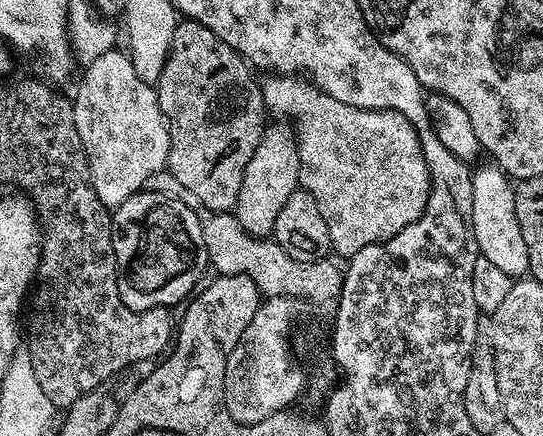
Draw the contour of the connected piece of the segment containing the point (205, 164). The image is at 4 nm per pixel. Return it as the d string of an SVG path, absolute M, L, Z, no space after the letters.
M182 18L174 31L174 39L171 41L169 55L166 57L166 63L163 65L162 72L155 84L159 109L164 113L165 122L169 125L169 162L167 170L175 177L175 181L179 181L179 185L184 185L189 190L189 195L192 198L198 199L196 202L200 206L212 211L232 212L236 208L239 185L243 185L243 169L247 169L247 161L251 161L251 153L255 153L255 145L259 145L259 137L267 126L267 112L265 102L261 96L261 83L258 80L253 80L252 73L254 74L250 64L241 58L241 54L235 49L231 49L231 45L227 45L219 37L215 37L215 33L211 29L207 29L207 25L199 25L194 19Z

